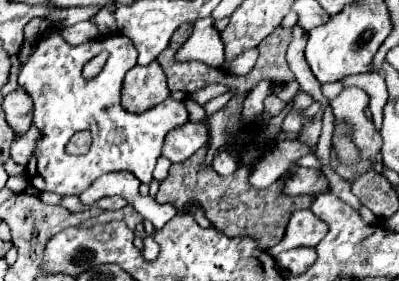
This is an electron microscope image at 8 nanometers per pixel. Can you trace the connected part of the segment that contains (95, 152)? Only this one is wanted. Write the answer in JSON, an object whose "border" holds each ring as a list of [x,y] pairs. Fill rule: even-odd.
{"border":[[[42,35],[38,41],[38,47],[34,55],[28,59],[28,63],[22,67],[18,83],[24,87],[24,91],[32,97],[34,101],[34,111],[32,111],[32,127],[40,131],[40,139],[34,151],[36,157],[36,167],[30,173],[30,185],[36,187],[38,191],[52,191],[62,197],[66,195],[80,195],[84,189],[92,185],[100,175],[104,173],[114,173],[114,171],[128,171],[132,173],[140,183],[150,183],[152,179],[152,169],[162,153],[162,143],[168,131],[184,125],[189,120],[189,114],[183,101],[174,101],[172,97],[164,99],[150,111],[144,111],[140,115],[130,115],[120,107],[121,95],[114,95],[114,89],[122,85],[124,73],[127,73],[137,64],[138,52],[134,51],[132,41],[128,41],[124,35],[102,35],[98,39],[92,39],[84,45],[68,45],[60,35]],[[100,51],[108,51],[110,57],[104,65],[104,69],[94,77],[86,79],[82,77],[84,65],[96,57]],[[76,131],[90,131],[92,133],[92,145],[86,155],[68,155],[66,145],[70,137]]]}

